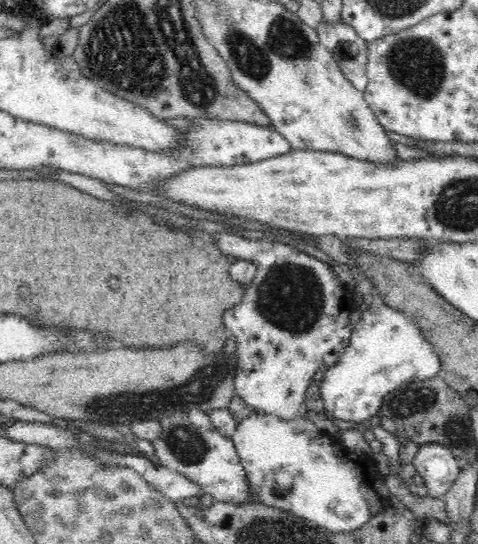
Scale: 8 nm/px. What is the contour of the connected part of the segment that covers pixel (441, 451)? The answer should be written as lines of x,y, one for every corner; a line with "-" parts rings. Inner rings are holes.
440,443
420,445
412,461
428,489
428,495
443,497
460,474
457,456

